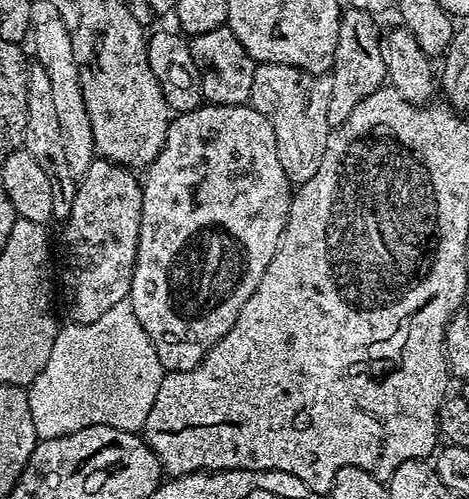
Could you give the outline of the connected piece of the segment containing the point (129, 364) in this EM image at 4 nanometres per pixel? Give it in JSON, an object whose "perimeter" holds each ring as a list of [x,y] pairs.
{"perimeter":[[[128,300],[116,302],[116,306],[112,306],[112,310],[108,310],[100,318],[96,318],[96,322],[88,322],[87,324],[70,322],[67,325],[67,328],[66,325],[59,327],[56,342],[52,342],[52,354],[48,354],[48,362],[44,362],[44,370],[40,370],[40,374],[28,386],[26,394],[28,410],[32,410],[32,426],[36,426],[38,439],[60,438],[64,434],[72,434],[76,430],[84,430],[88,426],[96,426],[97,424],[112,426],[116,430],[124,430],[125,432],[141,433],[144,422],[148,418],[148,410],[152,410],[152,402],[156,402],[156,390],[160,390],[164,369],[161,366],[160,358],[157,357],[153,342],[145,333],[144,327],[140,326],[140,322],[136,320]]]}

